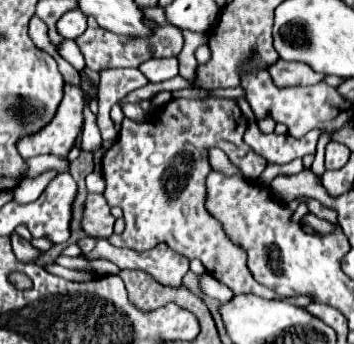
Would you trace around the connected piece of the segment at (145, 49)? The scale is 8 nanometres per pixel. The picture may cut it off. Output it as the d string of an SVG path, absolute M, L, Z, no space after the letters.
M88 17L88 29L76 39L84 59L86 59L86 67L94 69L94 71L102 71L102 69L112 69L112 67L138 67L142 61L152 59L152 57L176 57L182 51L182 31L178 27L158 27L150 21L150 25L154 27L154 33L150 37L144 39L136 39L136 37L124 37L124 35L116 35L110 33L106 29L102 29L94 17Z

